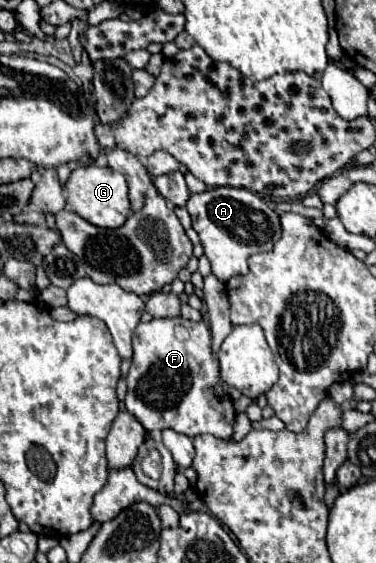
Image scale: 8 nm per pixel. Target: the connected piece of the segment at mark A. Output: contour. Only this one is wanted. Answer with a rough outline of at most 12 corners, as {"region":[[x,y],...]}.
{"region":[[212,187],[186,209],[220,283],[272,251],[280,215],[248,189]]}

